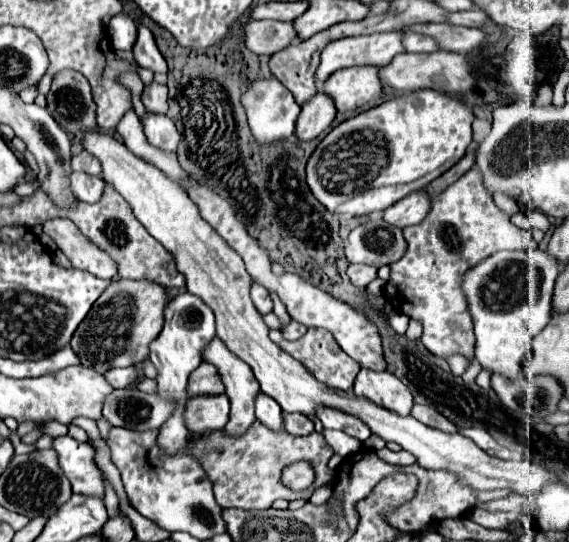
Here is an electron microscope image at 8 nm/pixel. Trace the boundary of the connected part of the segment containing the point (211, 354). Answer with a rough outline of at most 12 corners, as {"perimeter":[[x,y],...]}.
{"perimeter":[[212,342],[212,362],[230,398],[230,420],[222,432],[242,436],[254,422],[260,386],[252,368],[224,342]]}

